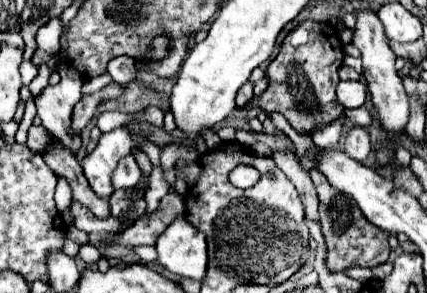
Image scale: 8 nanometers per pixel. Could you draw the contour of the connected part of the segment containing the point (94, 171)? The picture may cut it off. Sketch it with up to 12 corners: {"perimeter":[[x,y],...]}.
{"perimeter":[[119,127],[101,135],[93,153],[83,159],[91,189],[109,199],[111,175],[119,159],[137,145],[131,131]]}

